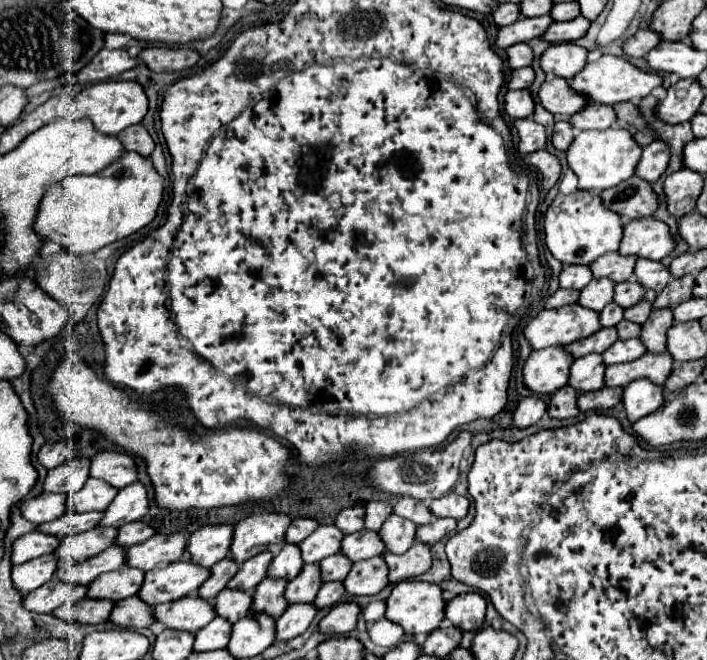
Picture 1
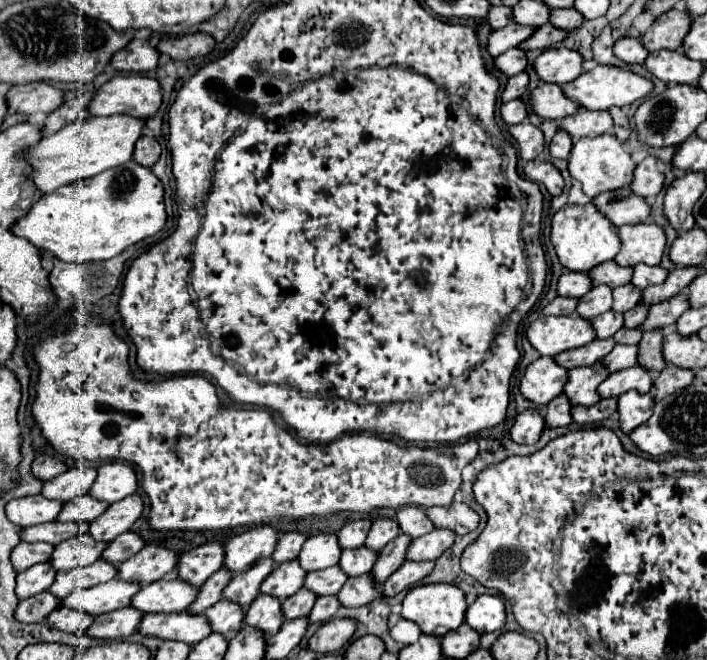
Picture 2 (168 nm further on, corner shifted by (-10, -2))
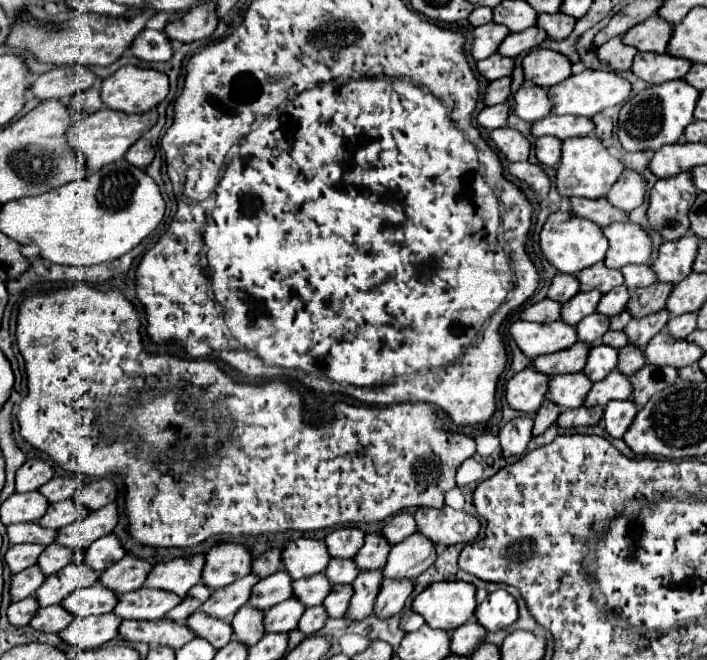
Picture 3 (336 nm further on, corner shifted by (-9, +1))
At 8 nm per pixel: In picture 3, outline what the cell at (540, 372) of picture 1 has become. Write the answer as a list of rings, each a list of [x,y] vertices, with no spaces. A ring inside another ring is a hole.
[[[524,368],[522,372],[514,374],[506,384],[506,402],[512,410],[520,410],[532,414],[540,408],[546,394],[546,384],[550,376],[542,376],[532,368]]]

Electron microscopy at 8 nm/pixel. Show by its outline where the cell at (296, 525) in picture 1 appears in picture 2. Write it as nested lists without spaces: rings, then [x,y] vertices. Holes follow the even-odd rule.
[[[299,531],[283,533],[283,535],[279,537],[279,543],[277,543],[275,553],[273,553],[275,563],[283,563],[283,561],[297,559],[297,557],[299,557],[299,551],[301,551],[301,547],[303,547],[305,541],[307,541],[307,535],[299,533]]]

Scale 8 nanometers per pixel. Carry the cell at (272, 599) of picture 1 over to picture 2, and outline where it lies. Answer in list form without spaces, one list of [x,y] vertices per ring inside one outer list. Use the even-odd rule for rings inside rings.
[[[257,595],[255,603],[249,605],[245,613],[245,623],[259,627],[267,637],[275,635],[279,627],[283,625],[283,609],[281,609],[281,599],[271,597],[271,595]]]

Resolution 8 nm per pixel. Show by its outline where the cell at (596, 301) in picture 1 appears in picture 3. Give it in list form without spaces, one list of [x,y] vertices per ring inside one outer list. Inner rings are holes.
[[[578,292],[578,296],[570,298],[564,306],[562,306],[562,322],[576,326],[584,316],[590,316],[596,312],[598,300],[600,300],[600,292]]]

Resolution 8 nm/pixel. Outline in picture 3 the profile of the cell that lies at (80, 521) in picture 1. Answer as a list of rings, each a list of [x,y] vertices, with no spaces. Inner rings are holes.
[[[26,522],[26,524],[12,524],[8,526],[8,538],[10,544],[22,544],[22,542],[36,542],[36,544],[52,544],[56,536],[56,530],[42,528],[36,522]]]

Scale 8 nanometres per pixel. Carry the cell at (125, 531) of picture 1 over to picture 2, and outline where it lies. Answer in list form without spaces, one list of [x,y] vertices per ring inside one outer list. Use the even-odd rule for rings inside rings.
[[[127,531],[123,535],[119,535],[119,539],[111,541],[107,545],[107,551],[103,551],[103,559],[107,559],[109,563],[123,563],[127,561],[129,557],[133,557],[137,551],[141,551],[145,547],[145,539],[139,537],[139,533],[135,531]]]

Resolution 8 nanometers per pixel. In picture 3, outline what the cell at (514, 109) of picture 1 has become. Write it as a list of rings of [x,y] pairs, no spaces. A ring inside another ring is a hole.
[[[496,104],[496,106],[490,106],[490,108],[484,108],[478,118],[476,118],[476,124],[486,128],[486,130],[496,130],[496,128],[502,128],[506,126],[506,120],[508,120],[508,104]]]

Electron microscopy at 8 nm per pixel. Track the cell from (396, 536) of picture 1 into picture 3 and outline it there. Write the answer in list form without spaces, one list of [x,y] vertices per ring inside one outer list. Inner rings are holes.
[[[382,570],[366,572],[366,576],[358,576],[352,582],[354,596],[352,596],[350,606],[346,610],[346,618],[348,620],[360,622],[360,620],[364,620],[366,616],[372,614],[372,606],[374,606],[374,600],[378,596],[380,582],[382,582]]]

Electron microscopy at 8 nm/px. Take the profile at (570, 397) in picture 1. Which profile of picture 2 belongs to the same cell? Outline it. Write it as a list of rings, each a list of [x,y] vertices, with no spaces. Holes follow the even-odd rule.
[[[559,395],[547,405],[547,415],[545,415],[547,427],[567,427],[573,417],[571,417],[571,403],[567,395]]]

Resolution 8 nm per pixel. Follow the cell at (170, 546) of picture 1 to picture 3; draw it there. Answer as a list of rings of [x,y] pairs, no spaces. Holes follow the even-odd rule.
[[[126,554],[122,560],[118,560],[116,564],[112,564],[100,574],[98,584],[102,584],[104,588],[110,588],[116,594],[132,592],[132,590],[142,588],[150,570],[152,566],[146,560]]]

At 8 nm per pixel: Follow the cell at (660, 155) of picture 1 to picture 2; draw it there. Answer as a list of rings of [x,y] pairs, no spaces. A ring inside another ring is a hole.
[[[649,155],[637,165],[633,181],[629,187],[637,195],[643,195],[645,199],[651,201],[663,189],[663,183],[665,183],[665,175],[659,171],[659,159]]]

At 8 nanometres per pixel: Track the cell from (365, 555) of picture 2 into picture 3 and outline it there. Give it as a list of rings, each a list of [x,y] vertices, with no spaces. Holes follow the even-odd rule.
[[[330,560],[326,566],[326,578],[332,584],[352,584],[358,572],[354,572],[354,560]]]

